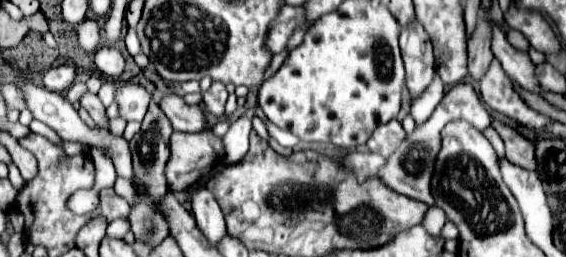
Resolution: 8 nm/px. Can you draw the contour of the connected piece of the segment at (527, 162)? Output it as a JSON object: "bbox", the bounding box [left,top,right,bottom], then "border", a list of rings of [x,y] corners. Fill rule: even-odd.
{"bbox":[493,119,537,171],"border":[[[493,119],[493,127],[497,129],[497,133],[503,137],[505,141],[505,149],[507,149],[507,159],[513,165],[519,165],[527,171],[537,171],[537,157],[535,157],[535,145],[525,139],[521,133],[517,133],[515,129],[503,125],[501,121]]]}

